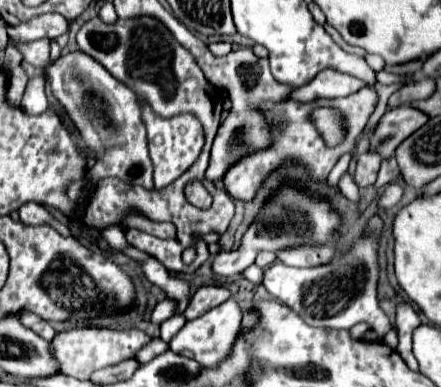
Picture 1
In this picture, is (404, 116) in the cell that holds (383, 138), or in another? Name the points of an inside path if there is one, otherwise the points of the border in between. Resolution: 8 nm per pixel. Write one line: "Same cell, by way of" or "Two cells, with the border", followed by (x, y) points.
Same cell, by way of (384, 122)

